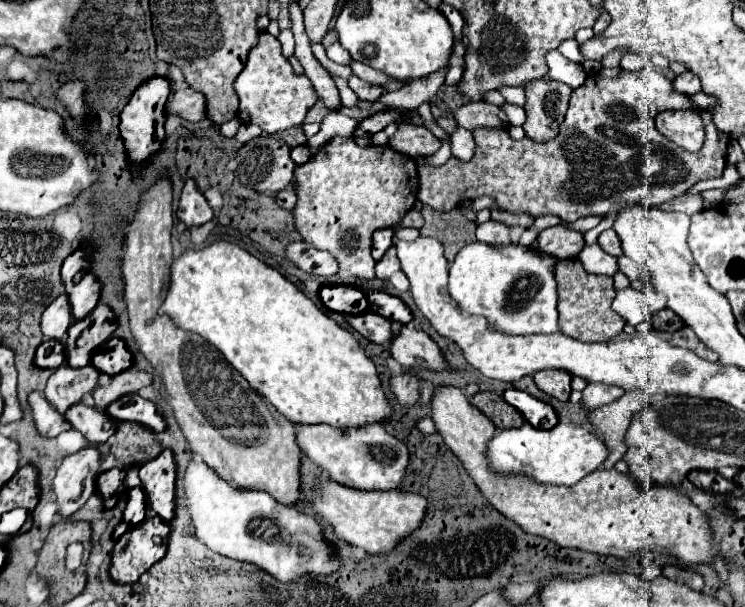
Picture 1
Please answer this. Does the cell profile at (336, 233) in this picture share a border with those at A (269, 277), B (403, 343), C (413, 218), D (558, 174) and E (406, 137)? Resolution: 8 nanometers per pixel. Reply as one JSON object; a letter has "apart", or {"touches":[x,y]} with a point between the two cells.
{"A":"apart","B":"apart","C":{"touches":[402,217]},"D":{"touches":[418,181]},"E":{"touches":[400,152]}}

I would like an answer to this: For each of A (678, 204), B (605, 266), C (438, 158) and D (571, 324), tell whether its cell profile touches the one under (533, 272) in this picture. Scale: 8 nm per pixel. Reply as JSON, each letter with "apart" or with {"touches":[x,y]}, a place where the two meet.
{"A":"apart","B":"apart","C":"apart","D":{"touches":[556,296]}}

